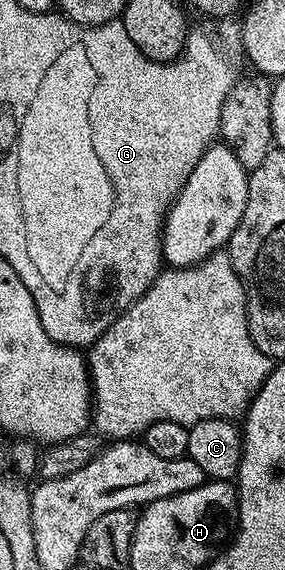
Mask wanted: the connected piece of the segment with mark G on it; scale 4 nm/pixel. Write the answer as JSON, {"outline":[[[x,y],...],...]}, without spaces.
{"outline":[[[120,21],[105,23],[102,27],[86,30],[82,35],[85,36],[80,36],[79,41],[87,49],[87,57],[97,74],[97,84],[91,93],[91,105],[89,106],[91,141],[93,142],[95,153],[99,157],[99,161],[103,161],[103,169],[107,169],[107,177],[113,182],[113,208],[111,209],[111,217],[107,217],[103,229],[99,229],[99,233],[93,238],[93,242],[89,244],[89,247],[83,249],[83,253],[79,256],[77,272],[69,278],[67,289],[62,289],[61,295],[53,295],[53,291],[49,291],[49,287],[45,287],[45,283],[37,283],[37,275],[25,275],[21,279],[33,295],[33,300],[39,313],[39,321],[43,321],[43,329],[47,329],[47,337],[51,337],[63,347],[74,349],[88,348],[136,299],[143,297],[143,293],[147,293],[147,289],[157,280],[157,276],[161,274],[163,270],[161,229],[165,225],[165,214],[168,213],[169,208],[177,200],[177,194],[183,189],[187,177],[191,177],[191,169],[195,169],[195,165],[199,165],[199,157],[203,157],[205,150],[214,146],[221,129],[223,103],[227,101],[227,95],[231,93],[235,82],[233,67],[229,64],[228,57],[213,44],[211,36],[204,35],[201,31],[190,30],[188,32],[184,51],[177,58],[171,60],[170,63],[157,63],[154,59],[147,58],[137,48],[135,41],[131,41],[131,37],[127,37],[127,29]]]}

